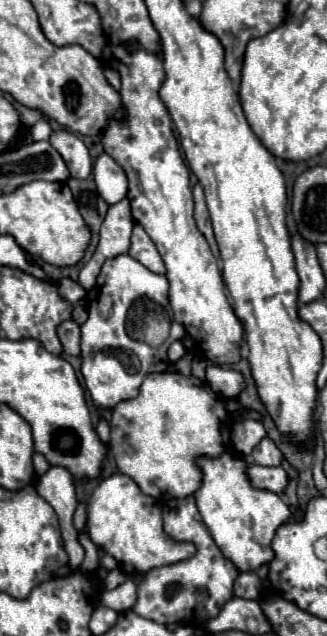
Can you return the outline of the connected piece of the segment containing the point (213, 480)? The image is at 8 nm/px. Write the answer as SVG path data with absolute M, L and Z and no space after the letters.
M225 450L217 458L197 456L195 462L203 474L203 482L193 496L197 500L203 524L223 556L227 556L241 572L269 564L273 560L271 540L277 528L287 522L291 514L283 498L275 492L253 488L251 480L247 480L247 460L235 450Z

